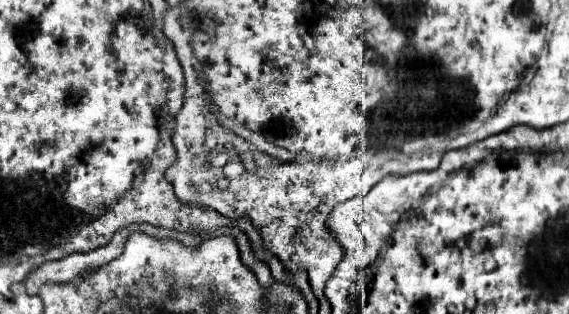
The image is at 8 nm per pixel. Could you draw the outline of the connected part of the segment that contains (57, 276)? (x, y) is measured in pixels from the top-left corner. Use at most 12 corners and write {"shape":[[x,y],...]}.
{"shape":[[152,224],[124,226],[106,246],[44,262],[24,280],[34,296],[38,284],[70,282],[122,254],[132,232],[176,238],[180,232]]}

